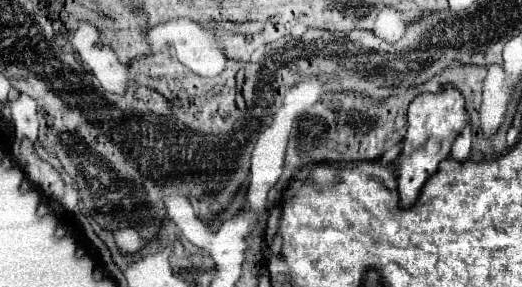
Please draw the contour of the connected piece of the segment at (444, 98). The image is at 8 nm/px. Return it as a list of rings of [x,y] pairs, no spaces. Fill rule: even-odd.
[[[445,88],[439,94],[419,94],[411,102],[407,116],[409,116],[409,128],[403,140],[403,150],[399,154],[399,160],[395,162],[397,192],[399,192],[401,208],[409,208],[417,202],[421,188],[435,174],[439,162],[449,156],[459,130],[467,124],[465,100],[457,88]]]

